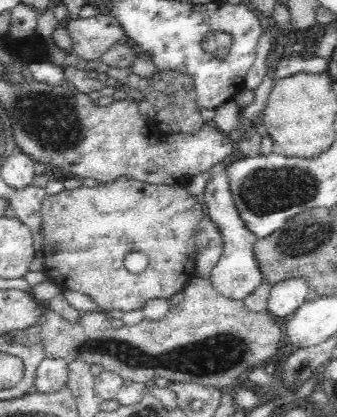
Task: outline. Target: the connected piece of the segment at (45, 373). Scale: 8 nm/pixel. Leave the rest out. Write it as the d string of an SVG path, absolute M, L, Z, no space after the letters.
M61 358L43 359L35 371L35 390L40 393L55 393L63 384L67 384L69 363Z

